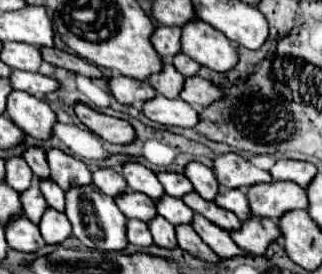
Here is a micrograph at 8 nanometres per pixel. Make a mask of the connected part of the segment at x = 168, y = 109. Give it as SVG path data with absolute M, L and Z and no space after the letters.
M157 95L153 101L147 101L143 107L143 113L161 125L167 127L181 127L181 129L193 129L199 123L199 113L189 103L177 99L169 101L167 97Z

